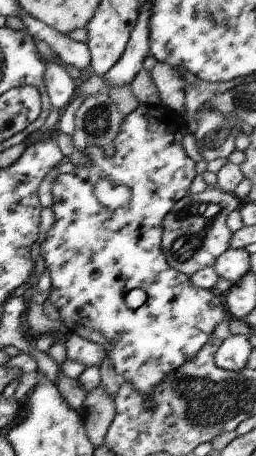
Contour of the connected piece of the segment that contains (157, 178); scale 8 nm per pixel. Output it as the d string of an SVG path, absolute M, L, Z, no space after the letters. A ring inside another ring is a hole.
M162 103L138 104L121 121L112 141L112 157L104 157L101 147L85 147L82 153L88 164L74 166L69 173L58 174L54 178L50 206L54 222L40 244L40 255L50 276L47 299L58 310L58 320L68 328L69 334L102 346L113 370L143 396L148 396L171 371L190 361L210 339L214 327L226 319L219 293L194 287L189 276L168 265L160 249L162 218L175 201L189 193L188 187L196 175L194 162L186 156L180 144L190 128L182 114ZM100 178L128 186L131 196L127 206L109 210L98 203L93 185ZM134 287L142 289L146 299L138 308L129 309L124 304L124 294Z

